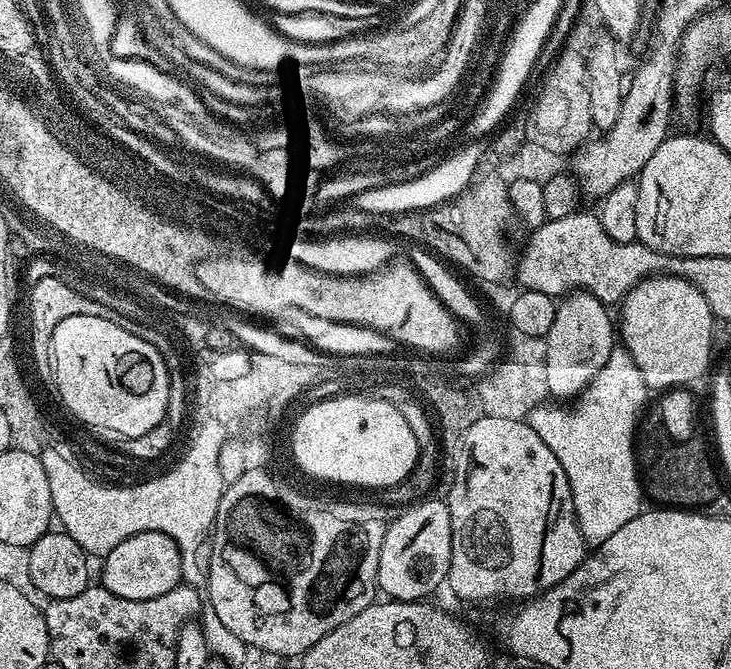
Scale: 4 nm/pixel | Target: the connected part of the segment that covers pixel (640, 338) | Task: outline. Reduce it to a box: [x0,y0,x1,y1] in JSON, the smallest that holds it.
[618,276,714,390]

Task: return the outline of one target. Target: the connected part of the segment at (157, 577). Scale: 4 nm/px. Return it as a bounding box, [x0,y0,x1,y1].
[99,532,184,600]

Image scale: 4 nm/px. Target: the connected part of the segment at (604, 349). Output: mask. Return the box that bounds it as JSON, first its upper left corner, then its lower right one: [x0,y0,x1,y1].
[544,290,614,398]

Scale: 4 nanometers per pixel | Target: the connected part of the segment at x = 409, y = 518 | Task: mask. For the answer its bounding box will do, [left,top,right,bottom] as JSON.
[377,498,452,601]

